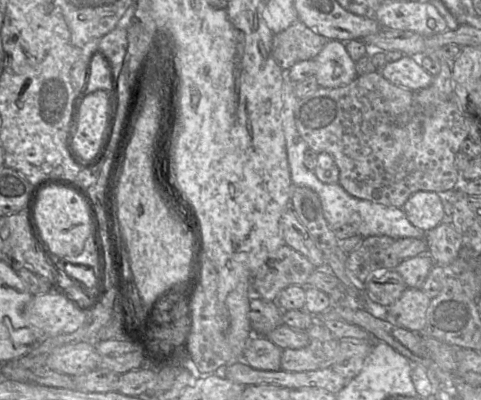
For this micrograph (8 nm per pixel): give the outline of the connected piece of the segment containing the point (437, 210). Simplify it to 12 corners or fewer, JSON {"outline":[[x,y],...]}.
{"outline":[[413,193],[403,209],[426,233],[445,219],[444,196]]}

